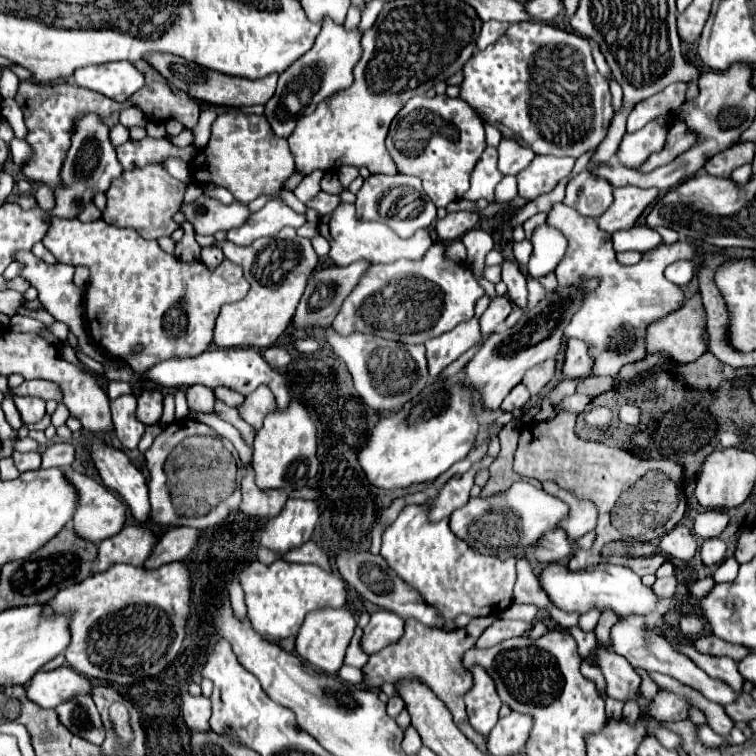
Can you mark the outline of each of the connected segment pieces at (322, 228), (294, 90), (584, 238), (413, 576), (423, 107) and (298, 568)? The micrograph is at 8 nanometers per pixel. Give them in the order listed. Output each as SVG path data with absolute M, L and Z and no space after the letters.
M340 203L334 213L320 217L319 232L329 241L329 258L335 265L348 266L354 261L368 261L372 265L376 263L392 263L396 259L422 259L428 247L432 245L430 233L426 229L418 229L412 237L402 239L396 235L386 223L378 221L360 221L356 219L356 211L352 203Z
M324 17L322 31L316 37L316 43L310 51L306 51L298 61L294 61L278 79L278 89L274 97L266 103L266 119L272 125L274 133L278 137L288 137L300 115L308 115L316 109L320 101L334 95L336 91L348 89L354 81L352 69L358 63L358 57L362 55L362 31L358 27L344 29L344 25L334 23L330 17Z
M556 203L548 213L548 223L556 229L562 229L568 239L566 257L556 269L558 285L574 285L582 277L598 279L596 291L592 291L592 295L584 299L582 307L574 313L568 327L564 329L564 335L582 339L588 345L590 357L594 359L594 365L588 375L618 375L624 365L642 361L648 355L648 327L684 305L684 291L664 277L664 269L684 257L696 257L698 247L692 243L692 239L680 239L672 245L660 245L644 253L640 263L626 267L616 261L612 237L610 233L598 229L596 219L584 217L564 203Z
M406 505L398 519L384 531L380 555L386 557L388 565L406 579L408 585L414 585L446 621L456 619L460 613L482 617L508 609L516 583L516 559L510 557L502 561L494 555L482 555L450 531L450 517L432 523L426 509L426 505Z
M426 95L412 97L400 111L398 117L394 117L390 125L390 133L386 137L386 149L396 163L398 173L404 175L416 175L422 179L422 185L426 189L426 195L432 199L436 207L446 207L452 201L462 199L462 195L470 187L470 173L480 159L482 151L486 149L486 137L484 137L484 125L478 113L464 101L464 99L452 99L448 95L436 95L428 99Z
M278 559L272 565L264 565L260 561L252 561L238 571L238 577L246 595L248 619L252 627L268 639L296 635L310 611L324 607L344 607L346 603L344 581L312 563L302 565Z

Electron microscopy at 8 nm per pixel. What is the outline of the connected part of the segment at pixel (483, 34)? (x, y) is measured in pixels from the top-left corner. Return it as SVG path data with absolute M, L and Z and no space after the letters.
M488 21L482 25L482 31L480 31L480 37L478 37L478 49L486 49L490 43L498 41L504 33L506 33L508 25L506 23L498 23L498 21Z

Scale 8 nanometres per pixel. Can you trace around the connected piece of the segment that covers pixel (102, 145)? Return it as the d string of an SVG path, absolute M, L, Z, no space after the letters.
M86 113L74 125L72 147L70 147L68 157L62 167L64 187L58 189L56 207L54 207L54 211L50 211L50 215L76 217L78 205L82 205L82 201L92 201L96 191L106 191L110 187L112 179L120 177L120 173L122 173L122 165L116 157L114 145L110 143L110 127L96 113Z

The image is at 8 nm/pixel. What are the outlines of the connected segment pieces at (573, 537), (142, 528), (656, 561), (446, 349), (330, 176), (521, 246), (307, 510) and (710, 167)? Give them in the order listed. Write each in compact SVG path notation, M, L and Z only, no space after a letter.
M544 483L544 491L558 497L564 503L568 503L570 513L566 519L562 519L558 523L558 527L566 531L566 535L572 543L576 543L580 537L584 537L586 533L590 533L596 527L598 513L594 509L594 505L590 505L590 501L578 501L578 497L574 497L572 493L566 493L566 489L560 489L554 483Z
M126 525L114 537L108 537L98 547L98 565L92 565L92 573L106 571L112 565L126 563L134 567L142 567L148 559L150 551L156 545L156 537L146 525Z
M652 555L652 557L610 557L610 563L618 563L624 567L630 567L634 573L640 577L648 573L656 573L656 569L666 561L662 555Z
M472 317L466 323L456 325L452 331L424 341L428 371L432 379L436 379L446 365L456 361L462 353L466 353L482 337L478 321L480 321L478 317Z
M326 171L324 177L322 177L322 181L320 181L320 187L326 193L342 193L344 191L342 185L340 185L340 181L338 181L336 171Z
M524 239L520 243L514 243L514 257L520 265L527 265L531 254L532 245L530 245L528 239Z
M290 497L286 509L264 525L262 545L284 557L290 549L300 547L312 537L318 517L320 507L316 501Z
M738 143L718 155L714 155L706 165L706 173L714 175L714 177L730 177L730 173L744 165L744 163L752 163L754 159L754 143Z

